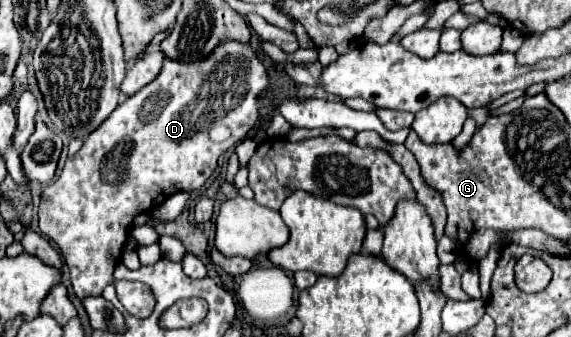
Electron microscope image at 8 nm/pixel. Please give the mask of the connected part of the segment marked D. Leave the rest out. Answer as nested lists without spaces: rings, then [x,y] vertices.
[[[238,40],[220,44],[198,64],[164,60],[160,76],[126,98],[102,126],[86,138],[78,154],[66,160],[60,178],[46,186],[40,196],[38,218],[40,232],[62,250],[70,268],[74,294],[80,300],[100,296],[104,286],[112,282],[112,272],[120,262],[118,254],[124,254],[124,244],[132,230],[132,216],[154,208],[154,202],[162,202],[176,192],[202,188],[216,170],[218,158],[250,136],[258,120],[258,98],[268,88],[268,82],[268,70],[258,60],[256,50]]]

